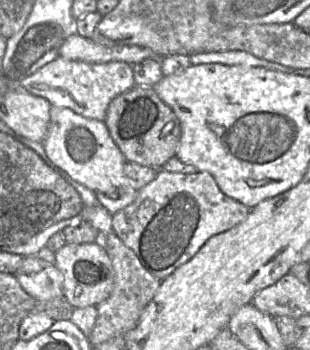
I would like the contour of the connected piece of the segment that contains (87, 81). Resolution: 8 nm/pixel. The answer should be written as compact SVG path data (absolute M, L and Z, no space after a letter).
M61 57L20 79L18 87L49 101L51 106L68 108L88 119L104 121L110 102L135 86L132 65L123 61L87 63Z

